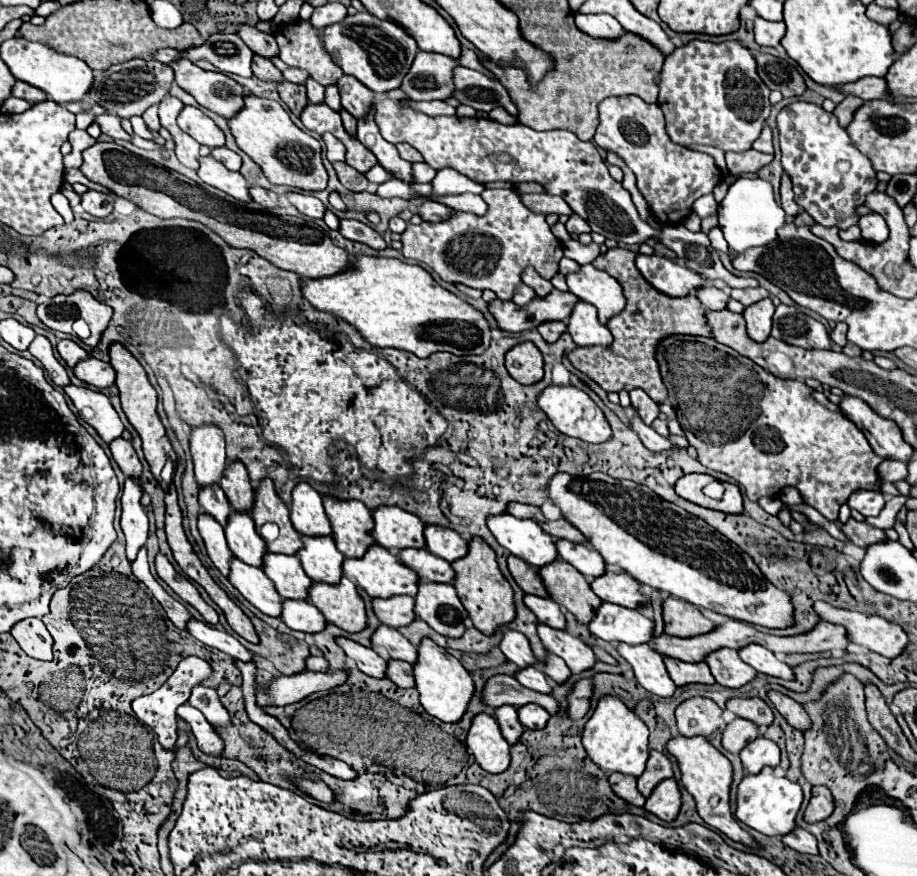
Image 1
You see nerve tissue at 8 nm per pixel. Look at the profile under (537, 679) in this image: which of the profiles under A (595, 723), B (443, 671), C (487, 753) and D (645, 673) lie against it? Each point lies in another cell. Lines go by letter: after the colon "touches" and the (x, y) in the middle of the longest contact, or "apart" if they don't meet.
A: apart
B: apart
C: apart
D: apart

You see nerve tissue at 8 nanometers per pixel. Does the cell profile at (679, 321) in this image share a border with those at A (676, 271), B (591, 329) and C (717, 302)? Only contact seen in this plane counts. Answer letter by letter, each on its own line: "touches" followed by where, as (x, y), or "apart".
A: touches (653, 285)
B: touches (599, 345)
C: touches (699, 300)

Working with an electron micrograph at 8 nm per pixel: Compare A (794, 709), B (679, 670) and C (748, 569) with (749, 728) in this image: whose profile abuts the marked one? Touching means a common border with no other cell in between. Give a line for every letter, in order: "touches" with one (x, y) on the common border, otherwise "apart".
A: apart
B: apart
C: apart

